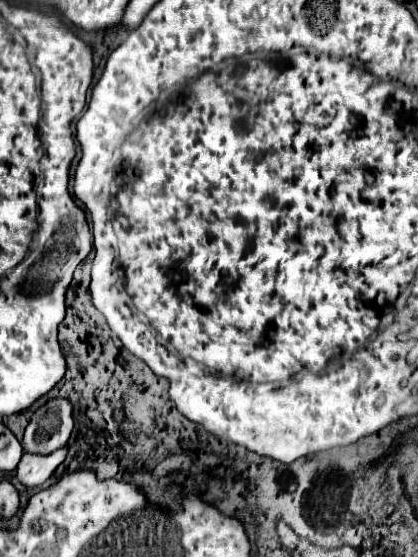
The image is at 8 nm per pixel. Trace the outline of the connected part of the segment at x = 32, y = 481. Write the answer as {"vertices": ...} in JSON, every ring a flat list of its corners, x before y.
{"vertices":[[68,445,48,453,48,455,38,455,38,453,22,453,22,459,18,463,18,479,26,487,40,487,52,473,54,469,64,461,68,453]]}

